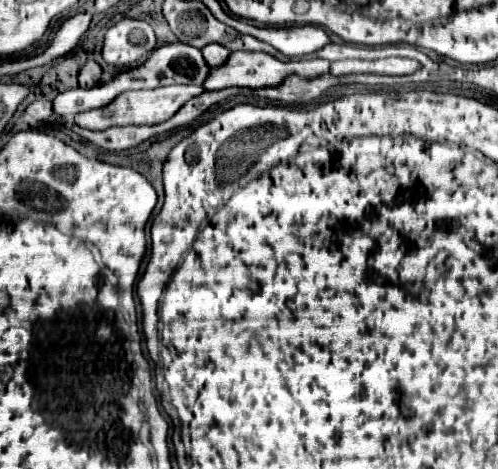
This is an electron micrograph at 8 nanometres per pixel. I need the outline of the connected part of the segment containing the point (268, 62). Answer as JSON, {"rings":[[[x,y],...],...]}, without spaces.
{"rings":[[[233,52],[229,56],[229,60],[219,66],[219,68],[211,68],[207,80],[205,80],[205,90],[223,90],[223,88],[231,88],[231,86],[239,86],[239,88],[271,88],[271,86],[279,86],[283,84],[283,80],[289,74],[299,74],[303,78],[317,78],[323,74],[329,74],[329,62],[315,58],[315,60],[289,60],[289,62],[281,62],[271,54],[265,52]]]}

